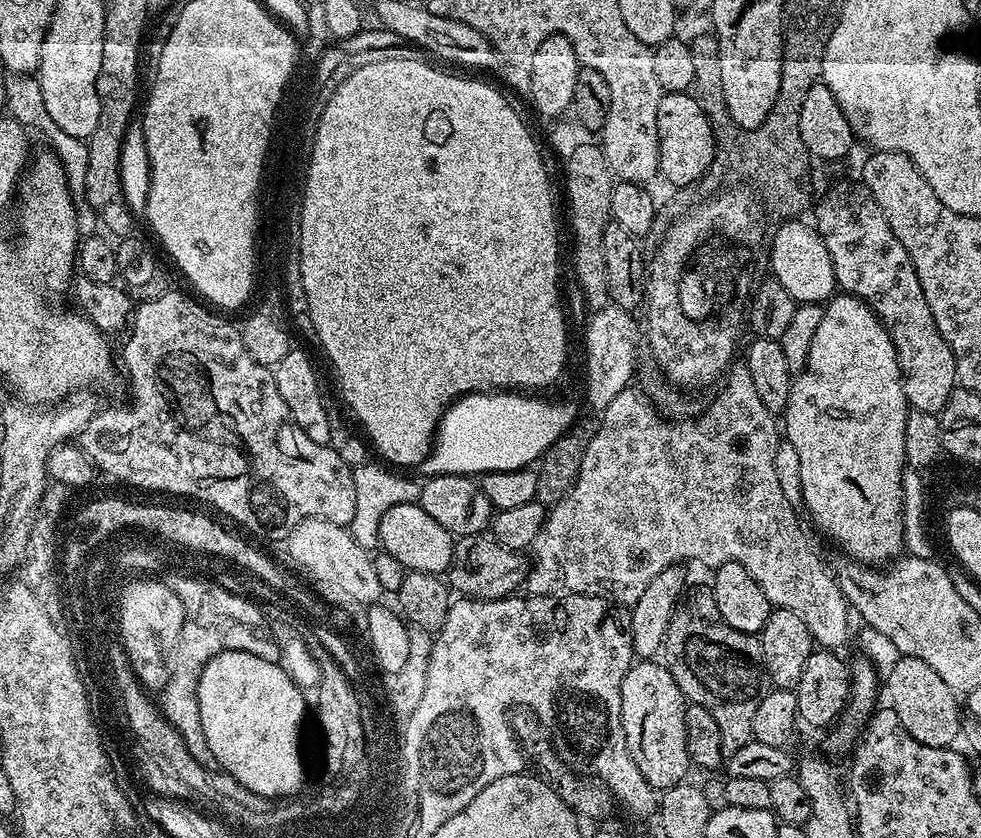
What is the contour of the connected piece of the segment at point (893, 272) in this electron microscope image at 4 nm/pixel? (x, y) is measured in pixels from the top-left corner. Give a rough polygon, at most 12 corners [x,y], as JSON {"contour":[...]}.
{"contour":[[862,182],[814,204],[839,291],[894,342],[909,405],[958,386],[906,246]]}

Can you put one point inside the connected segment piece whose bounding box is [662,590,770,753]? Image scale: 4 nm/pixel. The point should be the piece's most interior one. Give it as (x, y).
(721, 669)

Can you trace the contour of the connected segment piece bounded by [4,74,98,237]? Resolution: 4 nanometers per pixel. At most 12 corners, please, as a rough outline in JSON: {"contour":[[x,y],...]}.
{"contour":[[12,74],[7,115],[48,139],[68,179],[81,237],[97,235],[86,194],[87,143],[46,114],[39,79]]}

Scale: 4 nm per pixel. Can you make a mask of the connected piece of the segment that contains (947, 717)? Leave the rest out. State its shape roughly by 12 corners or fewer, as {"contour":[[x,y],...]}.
{"contour":[[920,658],[886,673],[890,707],[915,741],[951,747],[957,693]]}

